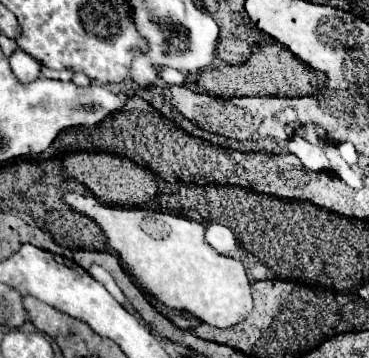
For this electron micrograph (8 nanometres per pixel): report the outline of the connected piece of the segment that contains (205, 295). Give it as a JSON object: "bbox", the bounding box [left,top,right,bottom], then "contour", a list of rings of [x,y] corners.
{"bbox":[64,193,252,329],"contour":[[[66,193],[64,203],[100,225],[108,245],[118,251],[134,281],[166,307],[188,311],[218,329],[234,327],[250,315],[252,295],[244,265],[216,253],[204,239],[202,223],[162,211],[110,207],[92,195]]]}

